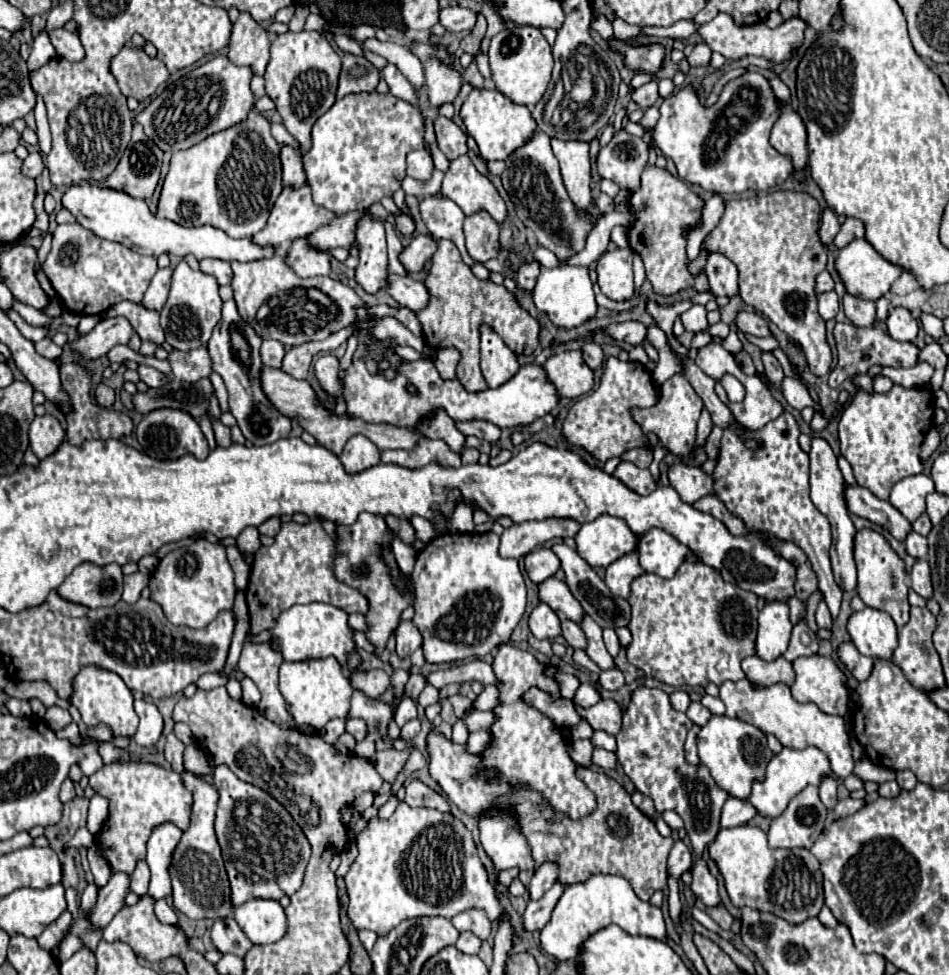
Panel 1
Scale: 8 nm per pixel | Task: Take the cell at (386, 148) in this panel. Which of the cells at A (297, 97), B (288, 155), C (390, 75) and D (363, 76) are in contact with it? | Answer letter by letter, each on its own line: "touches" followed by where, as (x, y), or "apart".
A: touches (314, 123)
B: touches (304, 169)
C: touches (402, 99)
D: touches (355, 93)

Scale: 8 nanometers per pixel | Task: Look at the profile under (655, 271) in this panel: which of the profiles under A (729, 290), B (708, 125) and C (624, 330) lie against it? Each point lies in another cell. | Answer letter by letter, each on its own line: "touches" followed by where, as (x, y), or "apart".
A: touches (707, 281)
B: touches (681, 178)
C: apart

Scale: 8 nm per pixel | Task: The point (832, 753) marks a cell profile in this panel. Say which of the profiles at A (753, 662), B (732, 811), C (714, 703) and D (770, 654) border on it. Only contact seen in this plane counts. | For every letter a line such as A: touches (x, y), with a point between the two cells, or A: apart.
A: touches (765, 686)
B: apart
C: touches (723, 703)
D: apart

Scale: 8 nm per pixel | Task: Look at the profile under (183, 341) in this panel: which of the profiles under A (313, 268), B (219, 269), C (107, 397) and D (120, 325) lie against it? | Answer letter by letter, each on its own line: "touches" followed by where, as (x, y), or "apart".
A: apart
B: touches (210, 276)
C: apart
D: apart

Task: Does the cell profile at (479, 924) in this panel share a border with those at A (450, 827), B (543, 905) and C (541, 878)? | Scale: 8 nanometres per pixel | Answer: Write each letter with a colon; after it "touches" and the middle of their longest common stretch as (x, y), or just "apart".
A: touches (473, 908)
B: apart
C: apart

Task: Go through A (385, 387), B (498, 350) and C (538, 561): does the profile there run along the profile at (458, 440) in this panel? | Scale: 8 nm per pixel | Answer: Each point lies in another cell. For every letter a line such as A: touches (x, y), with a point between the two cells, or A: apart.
A: touches (433, 414)
B: apart
C: apart

